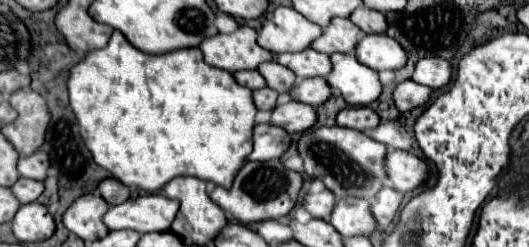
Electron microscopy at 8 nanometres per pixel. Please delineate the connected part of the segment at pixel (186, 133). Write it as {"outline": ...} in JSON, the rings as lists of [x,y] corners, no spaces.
{"outline":[[[114,30],[106,48],[88,52],[76,66],[72,66],[70,76],[68,76],[68,96],[70,96],[70,108],[80,126],[80,136],[82,136],[86,148],[92,152],[94,162],[98,166],[102,166],[104,170],[108,170],[124,186],[136,186],[146,192],[158,192],[166,182],[170,182],[176,176],[196,176],[200,180],[210,180],[216,186],[230,188],[230,180],[234,180],[234,172],[238,172],[238,168],[246,162],[246,156],[250,154],[250,148],[252,148],[252,128],[254,128],[254,116],[256,116],[256,108],[252,102],[252,90],[236,84],[236,80],[230,72],[224,72],[220,68],[206,64],[202,60],[202,52],[198,52],[198,48],[182,48],[182,50],[174,50],[174,52],[166,52],[166,54],[146,54],[146,52],[140,52],[138,48],[134,48],[124,38],[122,32]]]}

